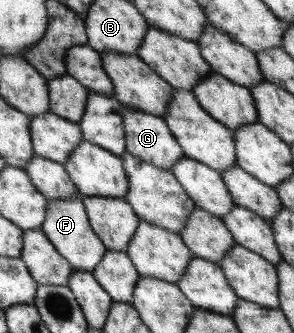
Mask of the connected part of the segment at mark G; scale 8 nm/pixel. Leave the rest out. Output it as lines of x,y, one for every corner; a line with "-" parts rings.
123,107
119,113
124,129
125,151
139,161
171,171
172,165
184,156
162,118

